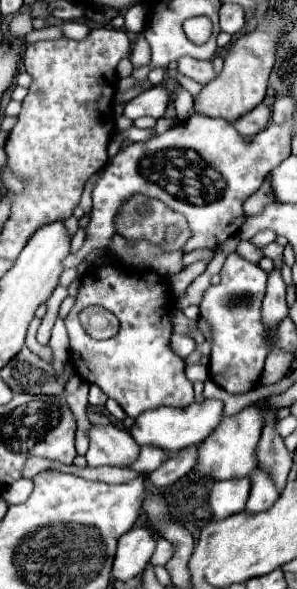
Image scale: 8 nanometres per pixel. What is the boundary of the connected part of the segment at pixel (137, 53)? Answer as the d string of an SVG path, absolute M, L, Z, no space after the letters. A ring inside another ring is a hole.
M143 33L137 35L137 39L133 41L133 47L131 47L131 55L129 55L133 67L141 67L145 63L149 63L149 43L145 41Z

